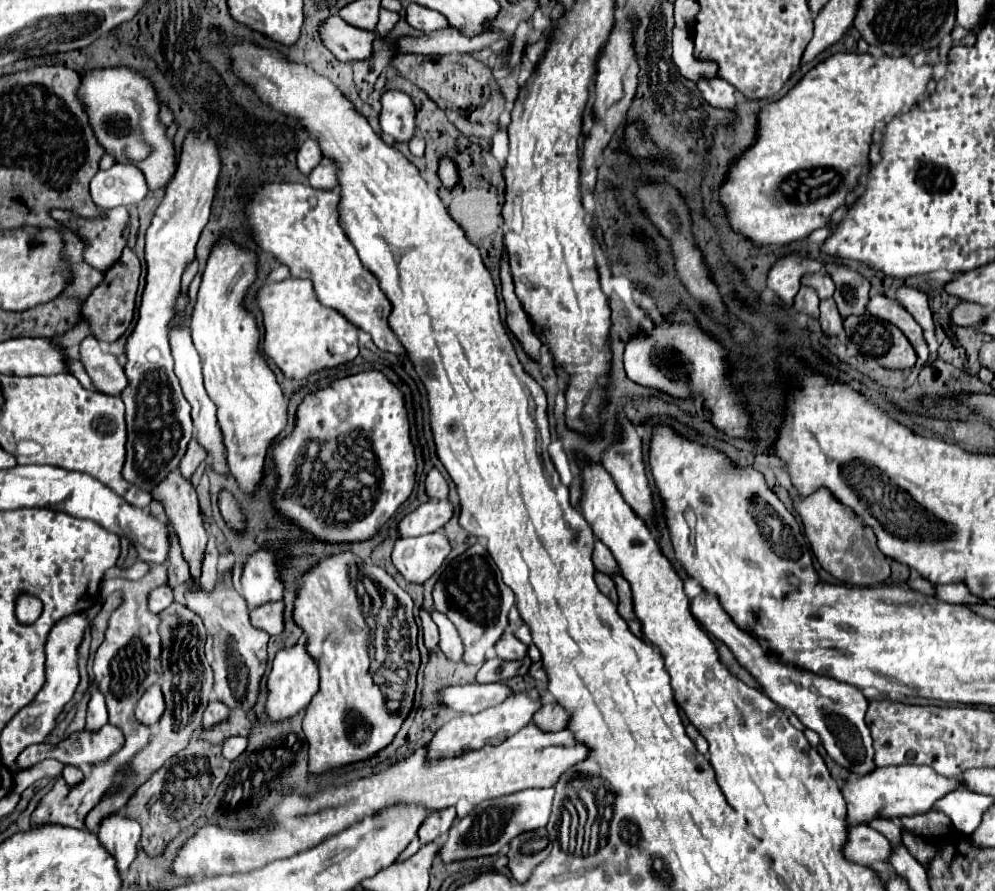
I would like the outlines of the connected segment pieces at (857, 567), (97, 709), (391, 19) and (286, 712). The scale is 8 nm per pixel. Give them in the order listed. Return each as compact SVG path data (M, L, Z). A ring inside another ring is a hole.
M825 489L815 491L809 499L801 499L795 495L793 503L803 519L805 535L811 543L811 549L819 565L827 573L831 573L845 585L857 585L857 587L871 587L887 581L887 577L891 575L891 567L887 557L877 547L875 535L867 527L863 527L861 519L849 515L849 511L841 507L837 499L833 499L833 495L829 495L829 491Z
M89 687L91 693L91 701L89 701L89 711L87 711L87 731L99 731L105 723L107 723L107 707L105 707L105 699L103 695L97 691L97 687Z
M381 9L381 15L379 15L379 25L377 25L377 31L381 37L387 37L389 31L395 27L395 23L399 21L399 13L391 13L387 9Z
M297 643L289 649L281 649L273 661L273 669L269 675L269 697L267 697L267 713L273 721L283 721L287 717L297 715L305 709L311 697L319 689L319 667L317 661L307 653L305 643Z

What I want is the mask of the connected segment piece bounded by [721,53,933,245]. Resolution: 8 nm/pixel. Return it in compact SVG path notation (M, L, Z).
M835 53L829 59L825 59L823 63L819 63L817 67L813 67L783 99L779 99L775 103L769 103L761 109L757 143L751 149L747 149L741 155L741 159L737 159L729 169L729 179L721 187L721 203L727 209L727 215L731 219L733 229L743 233L745 237L749 237L755 245L787 245L791 241L809 237L819 227L827 227L831 223L831 215L839 207L847 205L847 195L859 185L859 177L861 177L863 169L869 167L869 147L871 147L871 135L873 135L873 127L875 127L877 119L887 121L893 115L897 115L903 107L913 107L917 103L917 99L925 93L927 83L931 79L933 79L933 67L931 65L925 63L921 67L915 67L913 61L905 55L901 55L901 57L889 57L889 55L875 57L875 55L869 55L869 53Z

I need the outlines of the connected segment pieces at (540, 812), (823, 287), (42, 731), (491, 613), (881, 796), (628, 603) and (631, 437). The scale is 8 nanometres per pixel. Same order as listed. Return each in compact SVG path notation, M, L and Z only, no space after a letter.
M537 789L537 791L519 791L513 795L505 795L505 797L491 799L477 805L473 813L463 817L457 827L451 827L437 859L443 863L451 863L459 859L499 853L503 845L507 845L519 833L541 829L549 823L553 797L555 797L555 789Z
M819 271L819 273L811 273L811 275L805 275L805 277L801 279L801 283L813 287L813 289L817 291L819 299L829 299L829 297L833 295L833 291L835 291L833 279L831 279L827 273L821 273L821 271Z
M73 613L65 619L61 619L61 623L57 623L51 633L47 637L45 643L45 672L47 683L45 687L37 693L37 699L33 699L33 703L29 703L29 707L21 709L5 727L5 731L1 733L1 761L13 771L19 773L21 769L15 767L15 759L19 757L19 753L29 747L31 743L43 743L51 731L57 725L57 717L63 711L63 707L71 701L77 683L79 683L79 671L77 671L77 649L83 641L85 629L89 627L89 619L85 613Z
M481 543L469 547L463 555L451 561L441 573L439 583L433 589L435 609L443 611L457 627L463 643L465 643L465 663L479 665L483 663L487 651L497 643L507 627L507 613L515 603L513 591L503 583L501 573L487 549Z
M893 765L893 767L881 767L873 773L861 777L859 781L851 783L847 781L843 787L843 795L847 801L847 815L849 823L867 823L869 819L877 815L885 815L889 819L905 817L905 815L919 815L933 809L933 803L947 793L961 789L961 779L947 779L939 773L935 773L927 765Z
M613 575L613 581L617 583L617 593L619 593L619 615L629 623L629 629L641 637L643 637L643 629L641 629L641 623L633 611L633 595L631 595L631 587L629 583L621 577L621 575Z
M621 415L621 427L623 427L623 439L619 443L613 443L603 457L603 467L609 471L609 475L615 481L615 487L623 495L625 503L647 523L649 529L657 527L657 517L655 517L655 503L653 503L653 491L649 487L649 479L645 473L645 463L643 463L643 449L641 449L641 439L631 423L625 421Z

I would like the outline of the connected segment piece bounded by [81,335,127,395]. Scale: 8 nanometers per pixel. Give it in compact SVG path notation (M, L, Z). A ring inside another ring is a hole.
M87 335L85 341L81 342L81 363L99 391L121 395L121 391L127 387L127 375L123 367L113 355L105 355L101 351L99 341L93 335Z

